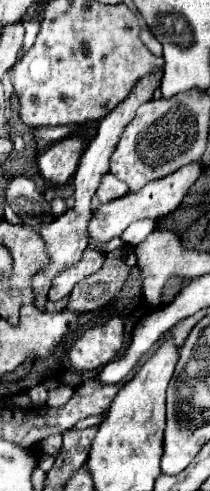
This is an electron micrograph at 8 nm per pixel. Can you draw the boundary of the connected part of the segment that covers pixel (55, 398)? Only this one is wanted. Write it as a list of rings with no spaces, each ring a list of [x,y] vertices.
[[[58,386],[58,388],[48,392],[48,402],[46,404],[52,406],[52,408],[60,408],[72,398],[72,394],[74,394],[72,386]]]

